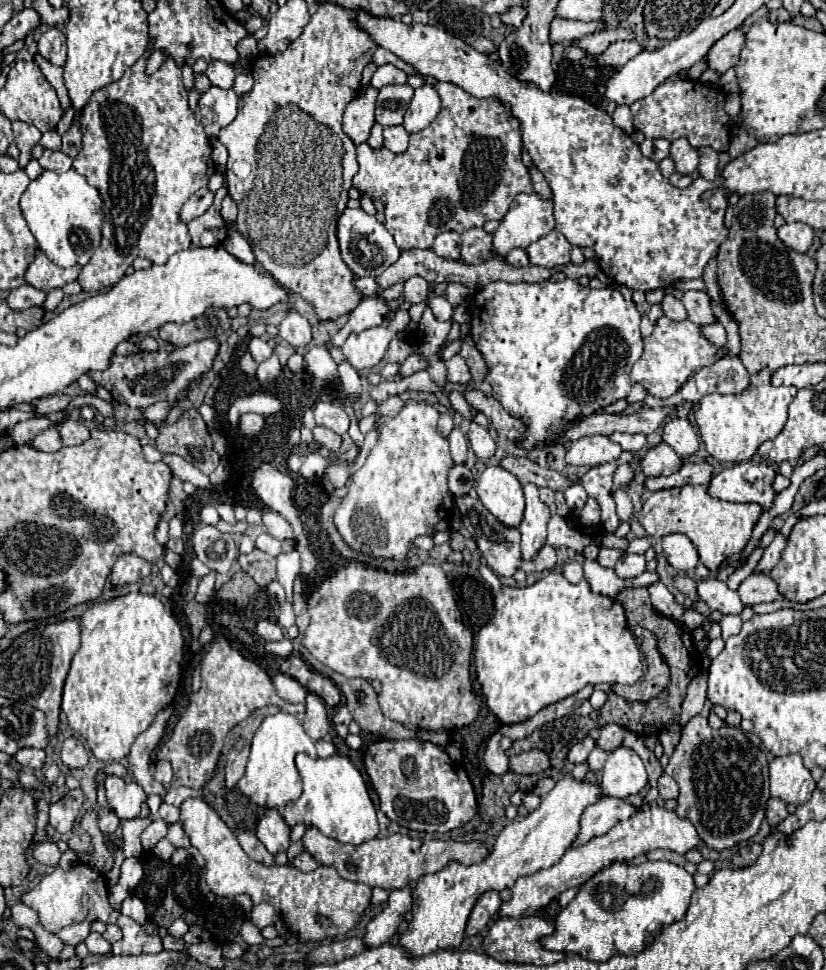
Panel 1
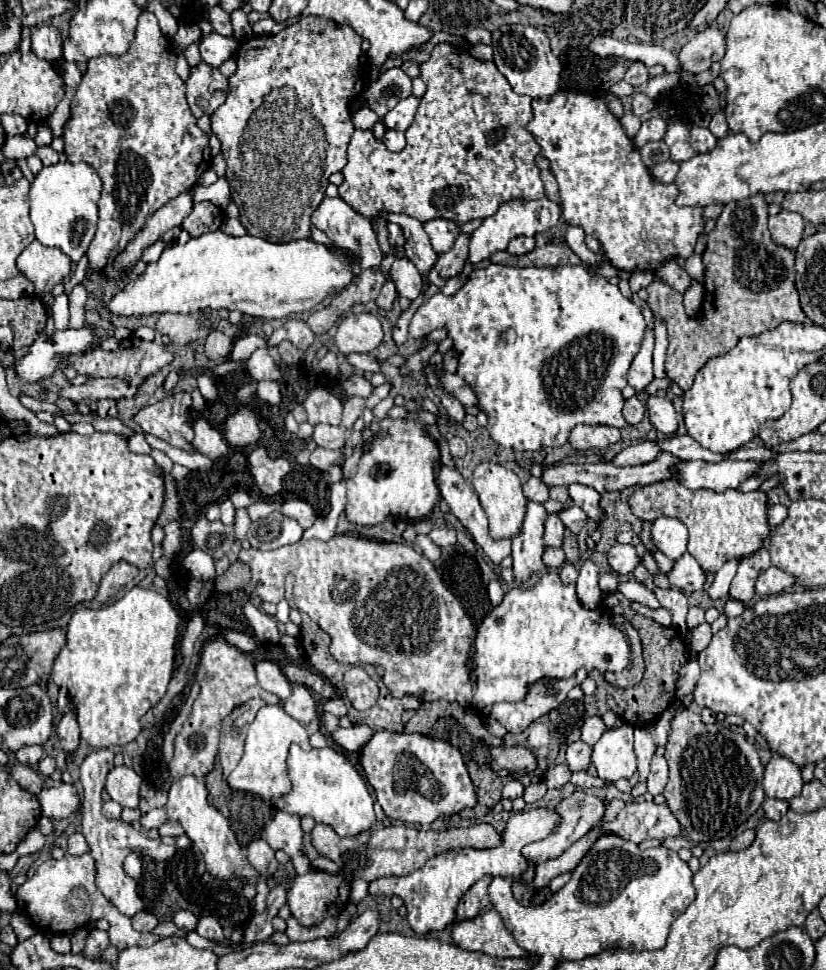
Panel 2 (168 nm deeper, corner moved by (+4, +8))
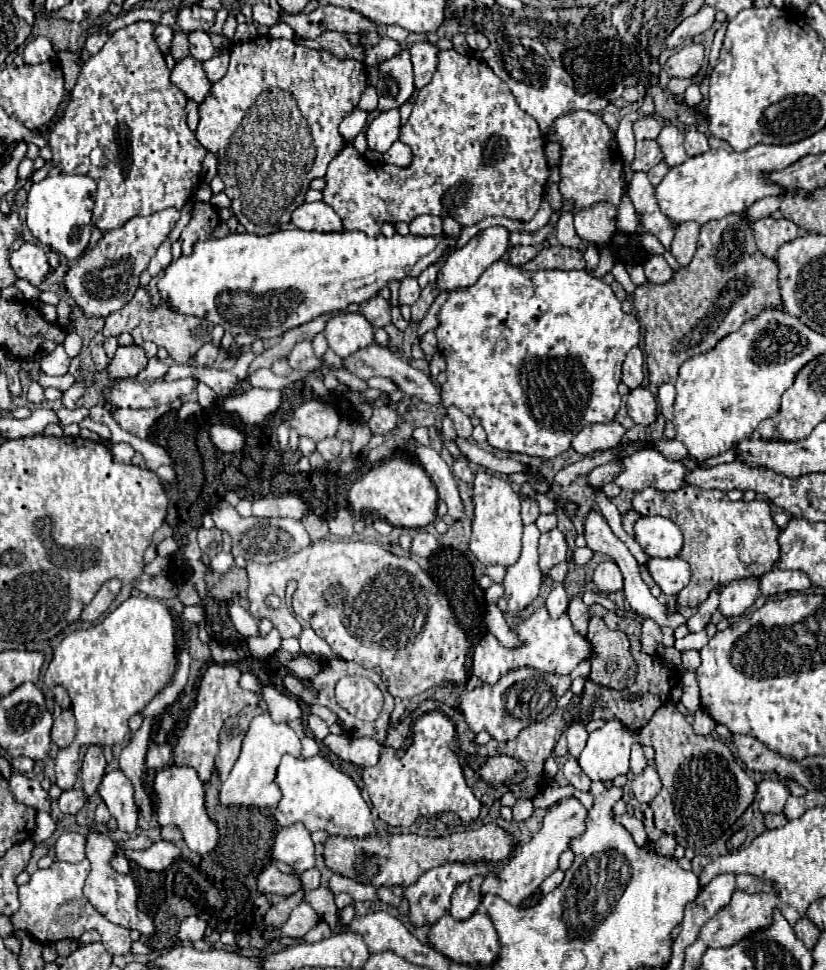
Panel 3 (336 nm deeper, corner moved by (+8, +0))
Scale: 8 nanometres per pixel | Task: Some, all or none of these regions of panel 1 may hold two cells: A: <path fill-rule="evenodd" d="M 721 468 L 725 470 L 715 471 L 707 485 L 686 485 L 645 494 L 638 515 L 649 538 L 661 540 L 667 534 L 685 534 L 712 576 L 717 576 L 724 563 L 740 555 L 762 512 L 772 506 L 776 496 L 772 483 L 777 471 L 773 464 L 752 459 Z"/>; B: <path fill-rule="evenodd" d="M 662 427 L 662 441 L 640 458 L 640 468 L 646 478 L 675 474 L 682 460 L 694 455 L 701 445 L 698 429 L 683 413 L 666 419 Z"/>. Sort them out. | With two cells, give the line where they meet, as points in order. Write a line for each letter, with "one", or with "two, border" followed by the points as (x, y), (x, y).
A: two, border (706, 485), (706, 492), (715, 498), (731, 502), (753, 502), (763, 509)
B: two, border (662, 441), (672, 449), (682, 459)

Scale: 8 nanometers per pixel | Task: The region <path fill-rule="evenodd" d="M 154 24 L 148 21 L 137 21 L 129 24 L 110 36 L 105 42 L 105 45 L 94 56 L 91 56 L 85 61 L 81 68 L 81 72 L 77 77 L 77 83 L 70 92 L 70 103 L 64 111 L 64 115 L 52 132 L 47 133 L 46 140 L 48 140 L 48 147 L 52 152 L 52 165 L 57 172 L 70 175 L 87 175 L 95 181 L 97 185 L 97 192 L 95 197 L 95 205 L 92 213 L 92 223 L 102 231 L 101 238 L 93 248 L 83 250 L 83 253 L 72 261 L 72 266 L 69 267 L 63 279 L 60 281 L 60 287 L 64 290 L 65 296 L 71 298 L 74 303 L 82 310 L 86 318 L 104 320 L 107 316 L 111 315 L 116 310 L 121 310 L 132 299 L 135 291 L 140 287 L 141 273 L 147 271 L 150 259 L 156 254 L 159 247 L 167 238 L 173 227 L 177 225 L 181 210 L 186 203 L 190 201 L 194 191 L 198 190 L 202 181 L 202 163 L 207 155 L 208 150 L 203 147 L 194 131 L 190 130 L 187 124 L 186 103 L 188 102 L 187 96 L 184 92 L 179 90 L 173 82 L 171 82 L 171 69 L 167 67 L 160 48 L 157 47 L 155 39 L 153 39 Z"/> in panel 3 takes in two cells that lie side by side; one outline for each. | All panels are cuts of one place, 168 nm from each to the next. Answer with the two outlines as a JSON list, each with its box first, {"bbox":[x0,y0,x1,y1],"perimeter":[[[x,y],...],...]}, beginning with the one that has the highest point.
[{"bbox":[47,21,208,231],"perimeter":[[[137,21],[129,24],[110,36],[105,45],[94,56],[85,61],[81,68],[81,72],[77,77],[77,83],[70,92],[70,103],[64,111],[64,115],[52,132],[47,133],[48,147],[52,152],[52,165],[57,172],[70,175],[87,175],[95,181],[97,192],[95,197],[95,205],[92,213],[92,223],[101,231],[113,230],[123,226],[129,219],[135,216],[149,216],[155,212],[165,210],[165,208],[175,207],[182,210],[183,206],[190,201],[194,191],[198,190],[202,181],[202,163],[207,155],[208,150],[203,147],[194,131],[190,130],[187,124],[186,103],[187,96],[179,90],[173,82],[171,82],[171,69],[167,67],[160,48],[157,47],[155,39],[153,39],[154,24],[148,21]]]},{"bbox":[60,207,181,321],"perimeter":[[[175,207],[165,208],[149,216],[135,216],[119,228],[102,231],[93,248],[83,250],[63,275],[60,287],[65,296],[71,298],[88,319],[102,321],[121,310],[139,289],[141,273],[147,271],[150,259],[167,241],[180,215],[181,211]]]}]

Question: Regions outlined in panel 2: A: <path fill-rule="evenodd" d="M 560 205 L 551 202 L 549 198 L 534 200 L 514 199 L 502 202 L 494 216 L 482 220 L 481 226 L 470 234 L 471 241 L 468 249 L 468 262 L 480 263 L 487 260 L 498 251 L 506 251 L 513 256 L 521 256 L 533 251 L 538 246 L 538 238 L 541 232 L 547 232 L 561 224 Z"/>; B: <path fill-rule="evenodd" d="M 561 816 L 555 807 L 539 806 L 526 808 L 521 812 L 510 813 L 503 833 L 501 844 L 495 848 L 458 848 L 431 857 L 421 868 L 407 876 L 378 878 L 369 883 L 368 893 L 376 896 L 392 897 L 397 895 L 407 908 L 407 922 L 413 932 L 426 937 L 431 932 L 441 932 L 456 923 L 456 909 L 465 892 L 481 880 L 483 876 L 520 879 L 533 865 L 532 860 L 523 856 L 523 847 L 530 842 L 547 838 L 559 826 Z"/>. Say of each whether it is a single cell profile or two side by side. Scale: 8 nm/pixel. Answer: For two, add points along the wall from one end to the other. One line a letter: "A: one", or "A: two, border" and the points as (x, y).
A: two, border (536, 237), (527, 235), (514, 237), (507, 244), (506, 250)
B: one

